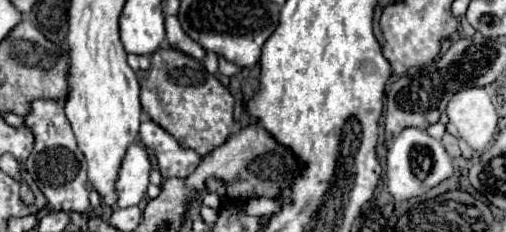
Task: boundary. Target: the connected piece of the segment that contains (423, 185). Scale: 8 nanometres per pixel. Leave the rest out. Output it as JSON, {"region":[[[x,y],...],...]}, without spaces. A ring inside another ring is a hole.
{"region":[[[403,128],[403,132],[391,142],[387,150],[387,186],[395,200],[409,200],[425,194],[453,174],[453,162],[439,140],[429,136],[421,128]]]}

